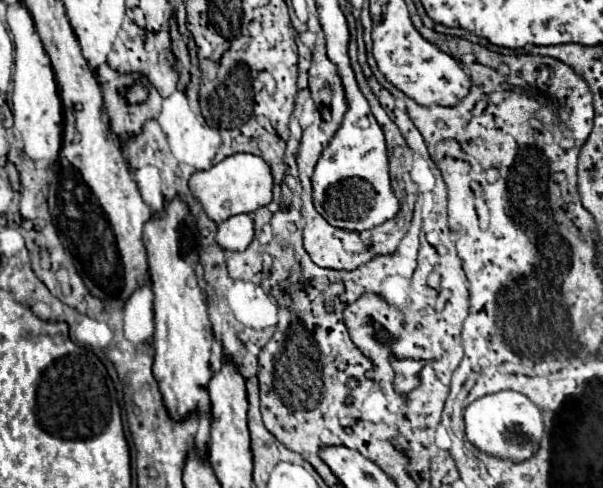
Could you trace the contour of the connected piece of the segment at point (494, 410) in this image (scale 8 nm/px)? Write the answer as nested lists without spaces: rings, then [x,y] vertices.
[[[502,390],[474,400],[466,408],[464,420],[466,420],[466,436],[478,450],[514,462],[530,458],[538,450],[544,432],[540,410],[530,402],[530,398],[514,390]]]

